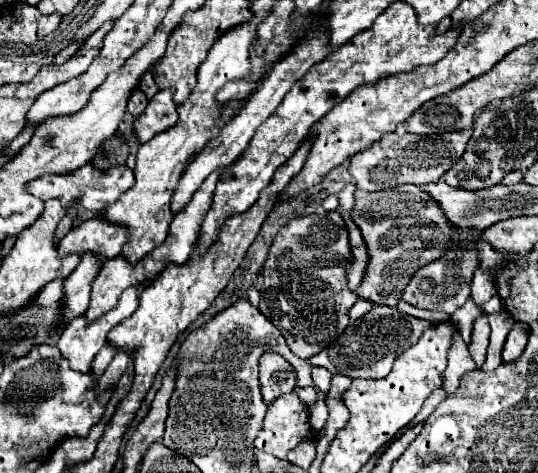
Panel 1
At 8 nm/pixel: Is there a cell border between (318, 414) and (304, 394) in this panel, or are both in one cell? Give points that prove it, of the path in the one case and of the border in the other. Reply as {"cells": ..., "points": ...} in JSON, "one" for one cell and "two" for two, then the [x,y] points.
{"cells":"two","points":[[308,410],[311,410],[318,403],[318,392]]}

